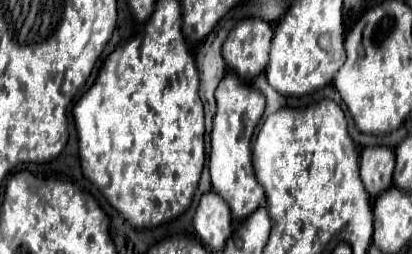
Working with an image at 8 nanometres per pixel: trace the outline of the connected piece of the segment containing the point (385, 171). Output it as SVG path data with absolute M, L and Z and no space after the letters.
M365 147L361 151L361 179L371 197L377 197L385 187L393 185L393 167L395 153L391 147Z

